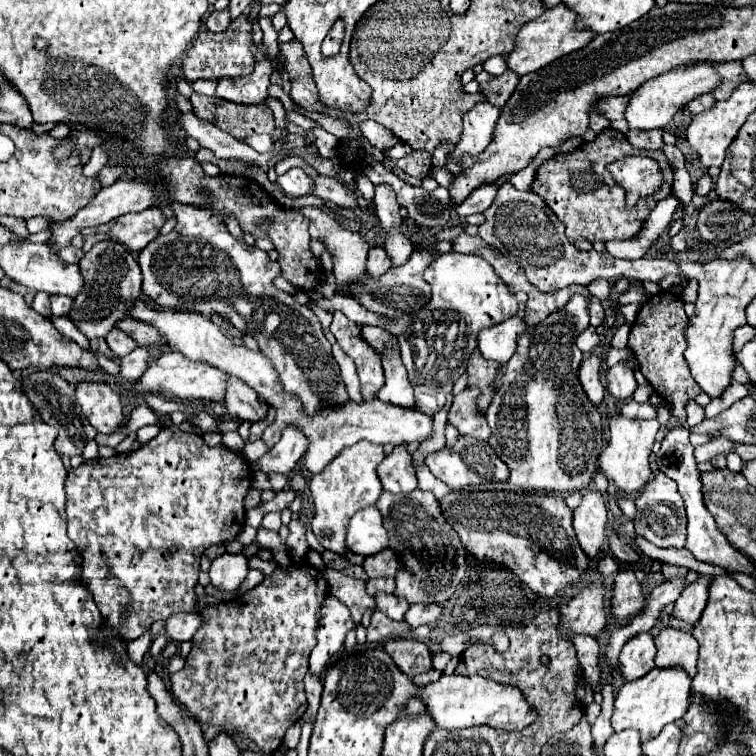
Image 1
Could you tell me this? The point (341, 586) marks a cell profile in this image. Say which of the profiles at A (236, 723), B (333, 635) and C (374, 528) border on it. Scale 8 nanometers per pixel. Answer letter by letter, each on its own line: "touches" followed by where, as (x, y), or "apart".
A: touches (327, 582)
B: touches (346, 606)
C: apart

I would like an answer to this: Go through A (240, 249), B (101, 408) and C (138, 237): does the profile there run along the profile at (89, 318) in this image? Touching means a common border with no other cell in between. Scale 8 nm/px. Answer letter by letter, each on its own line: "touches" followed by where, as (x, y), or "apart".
A: touches (141, 274)
B: apart
C: touches (119, 241)

